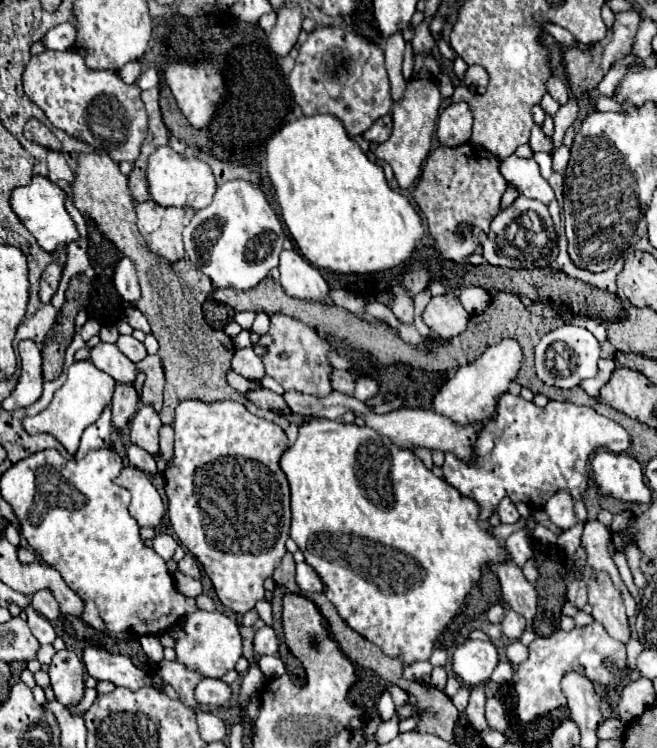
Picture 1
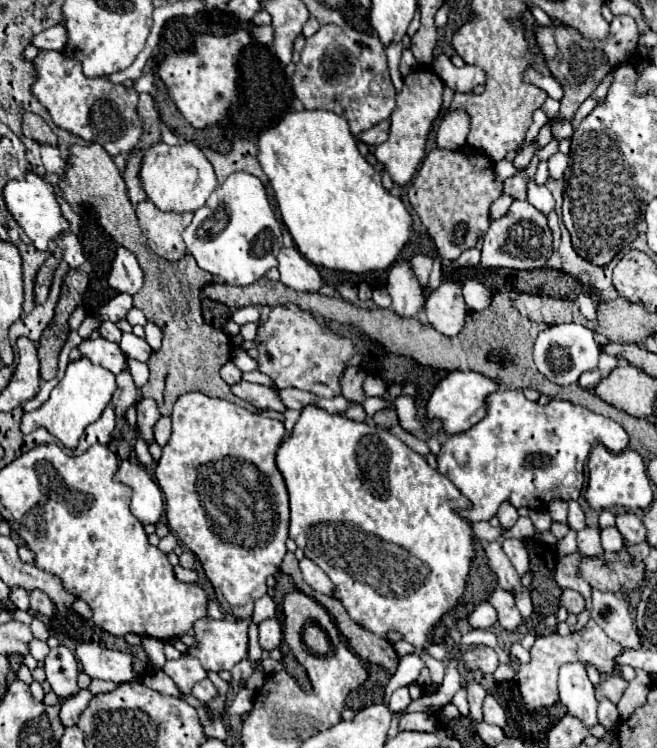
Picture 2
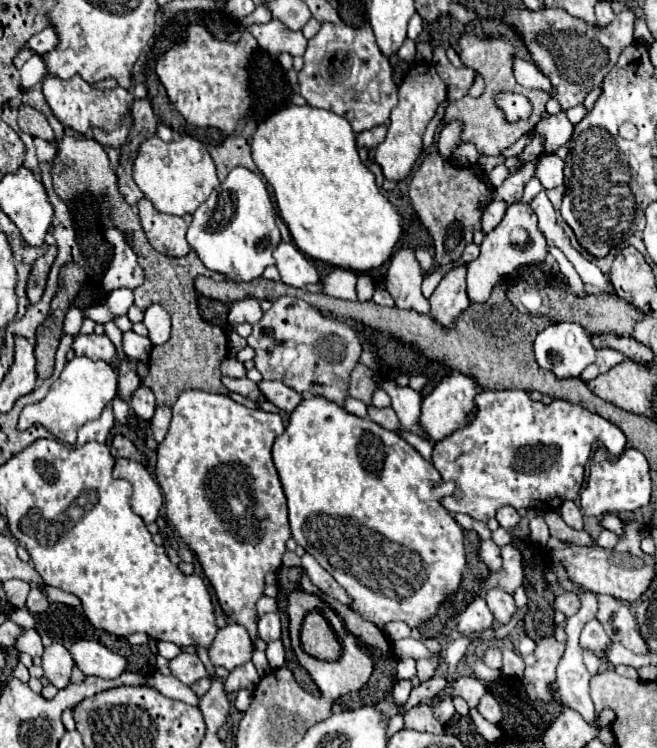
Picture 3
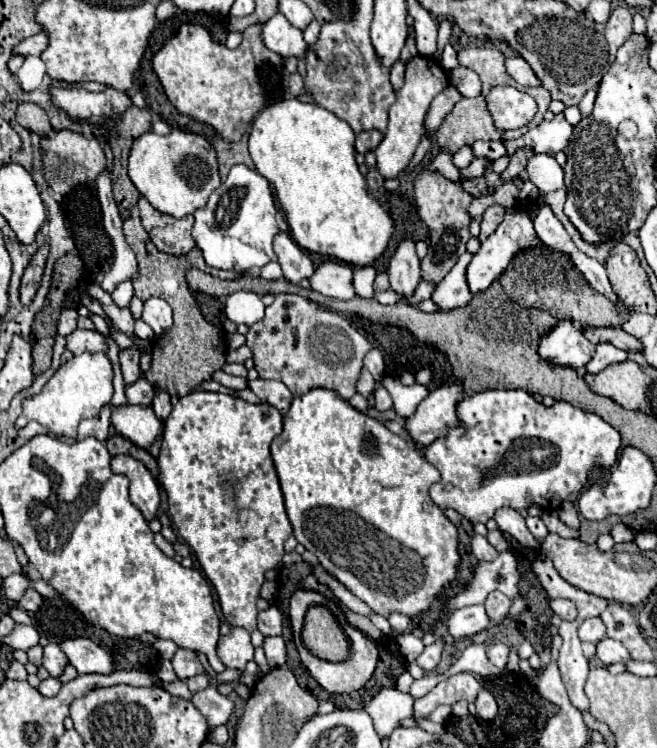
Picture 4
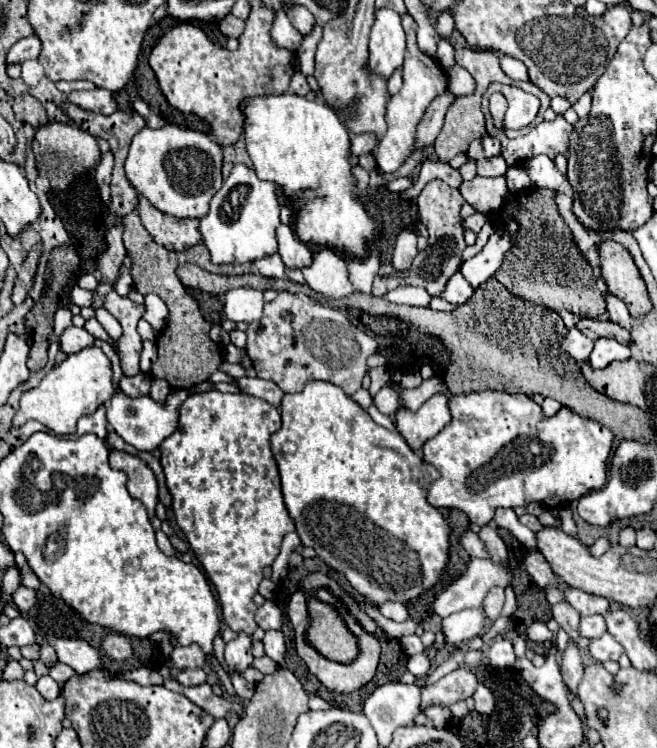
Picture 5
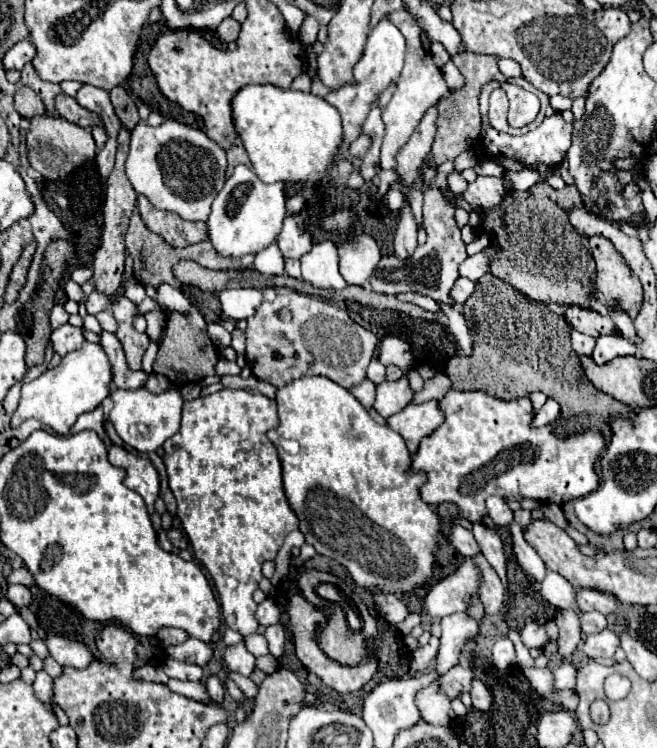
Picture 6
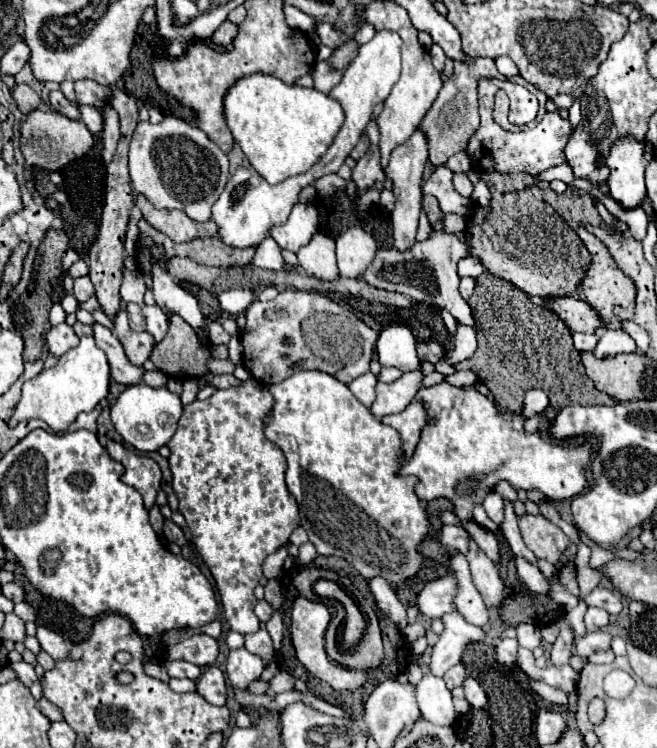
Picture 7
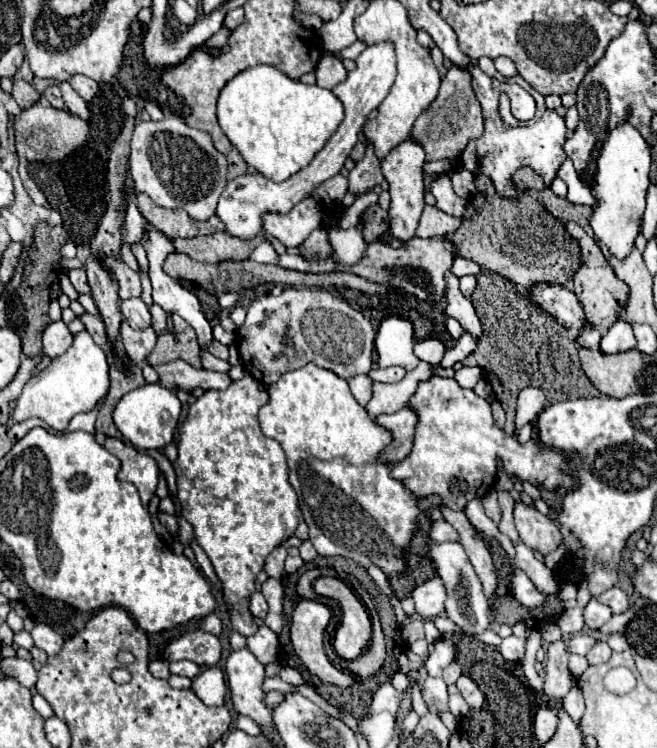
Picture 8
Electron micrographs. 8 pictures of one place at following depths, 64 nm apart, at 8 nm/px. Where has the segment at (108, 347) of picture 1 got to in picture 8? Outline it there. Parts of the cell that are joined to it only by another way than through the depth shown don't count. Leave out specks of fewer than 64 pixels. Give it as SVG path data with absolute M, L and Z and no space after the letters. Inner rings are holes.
M62 320L60 322L52 322L44 330L44 336L42 336L42 344L44 344L42 352L46 356L50 356L50 358L56 358L56 356L64 354L70 348L72 340L74 340L74 336L70 334L68 326Z

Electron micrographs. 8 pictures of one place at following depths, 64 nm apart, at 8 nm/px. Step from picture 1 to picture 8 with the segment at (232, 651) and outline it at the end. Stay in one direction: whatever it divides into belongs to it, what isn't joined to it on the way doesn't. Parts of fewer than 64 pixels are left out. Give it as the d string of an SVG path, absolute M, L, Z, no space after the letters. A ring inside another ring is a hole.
M246 648L232 652L226 662L226 678L236 712L250 716L266 730L272 728L272 712L266 708L264 692L260 690L264 666L256 660L256 656Z

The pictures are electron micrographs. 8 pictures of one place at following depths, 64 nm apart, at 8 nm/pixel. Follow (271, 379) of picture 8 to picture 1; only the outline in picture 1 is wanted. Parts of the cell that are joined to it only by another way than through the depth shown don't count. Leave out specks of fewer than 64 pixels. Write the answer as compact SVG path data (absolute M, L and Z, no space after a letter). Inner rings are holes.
M284 314L272 316L270 336L274 338L274 344L268 346L268 352L262 358L266 366L266 374L270 378L274 378L286 392L294 390L310 396L328 396L332 392L328 380L332 366L326 362L326 354L334 348L330 340L318 336L318 332L312 330L310 326Z

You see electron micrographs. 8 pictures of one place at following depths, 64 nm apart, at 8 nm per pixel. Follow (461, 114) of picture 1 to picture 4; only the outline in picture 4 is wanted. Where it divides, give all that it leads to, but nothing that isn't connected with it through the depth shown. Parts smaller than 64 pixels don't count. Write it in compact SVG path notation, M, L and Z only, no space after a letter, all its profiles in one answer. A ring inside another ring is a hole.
M446 152L438 154L438 156L434 158L434 162L430 162L430 168L442 172L446 178L450 178L450 180L454 180L454 182L456 182L458 176L460 176L460 170L452 164L452 156L446 154Z

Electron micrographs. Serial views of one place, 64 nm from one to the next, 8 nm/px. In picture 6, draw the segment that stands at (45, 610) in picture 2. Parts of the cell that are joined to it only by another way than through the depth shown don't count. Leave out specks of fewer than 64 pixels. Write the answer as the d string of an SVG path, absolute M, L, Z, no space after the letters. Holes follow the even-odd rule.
M10 584L8 586L8 600L20 608L20 606L28 606L32 602L32 592L30 588L26 586L20 586L20 584Z

